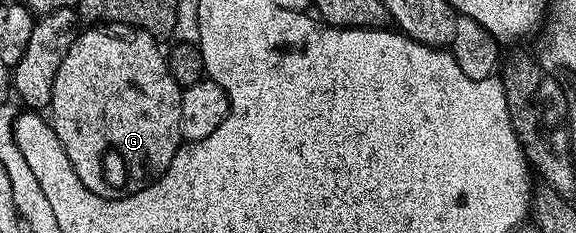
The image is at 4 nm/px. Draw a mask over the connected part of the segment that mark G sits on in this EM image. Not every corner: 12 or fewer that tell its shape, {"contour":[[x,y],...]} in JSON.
{"contour":[[92,26],[50,123],[82,186],[117,200],[182,147],[157,37]]}

